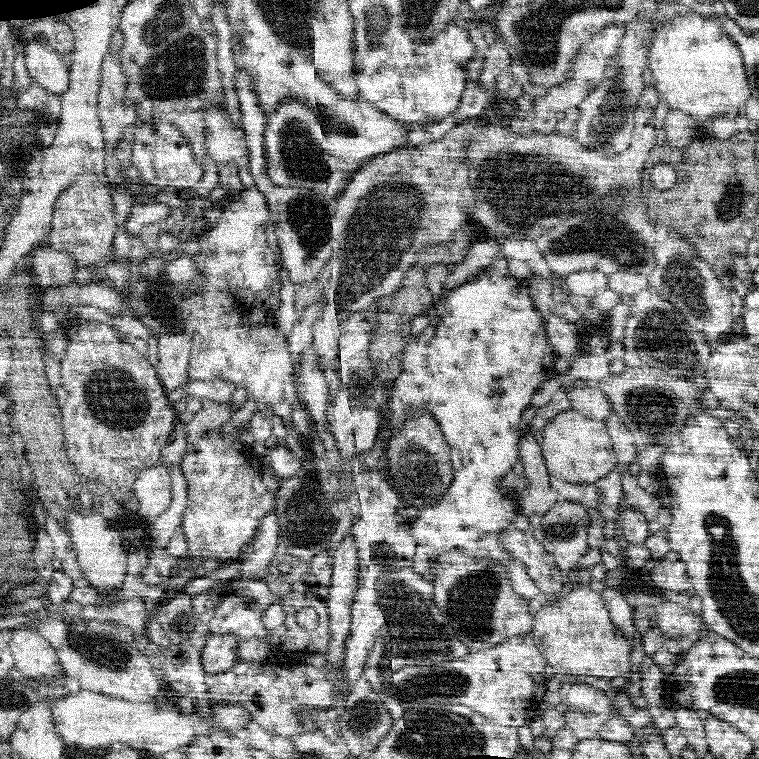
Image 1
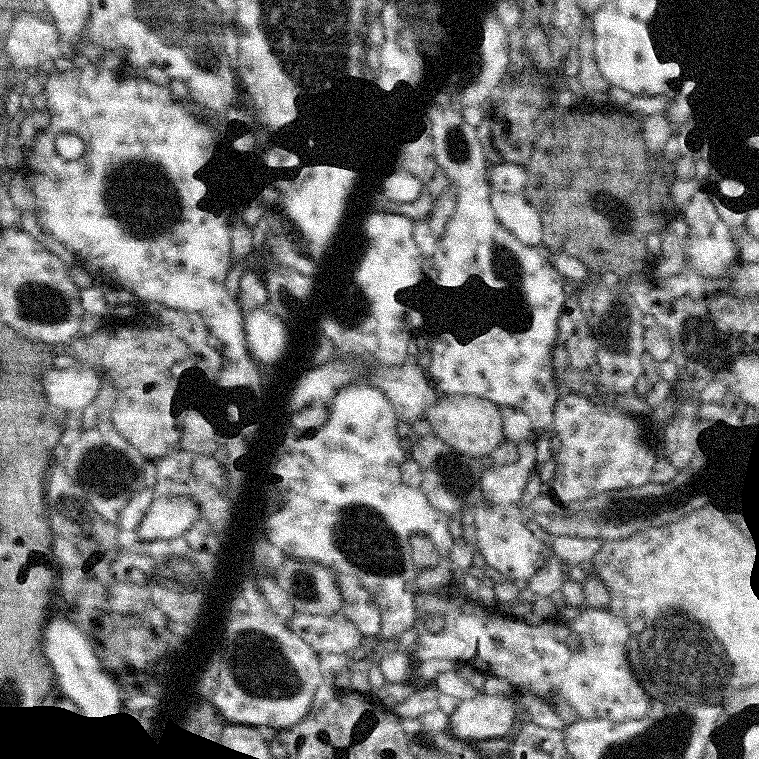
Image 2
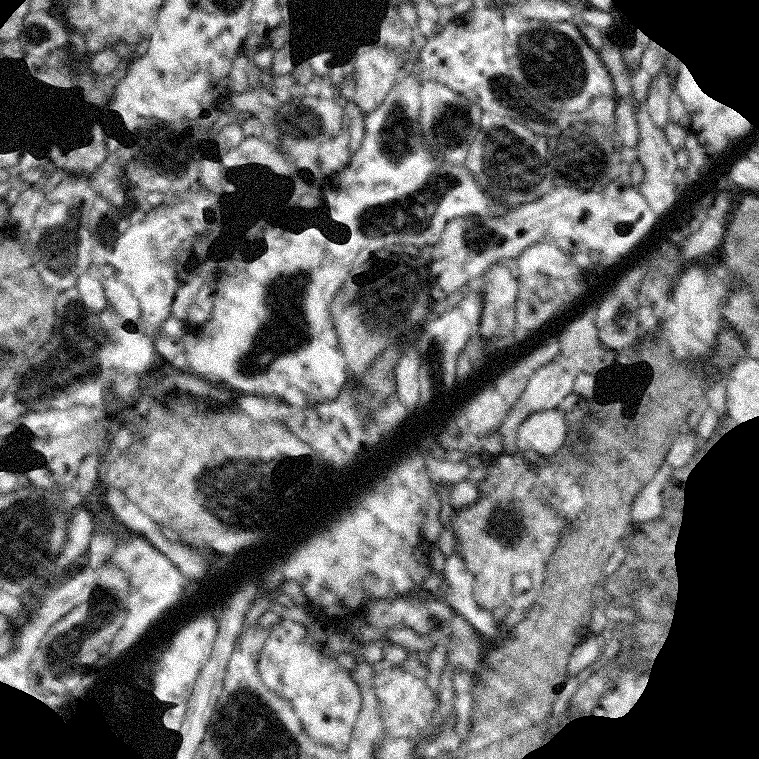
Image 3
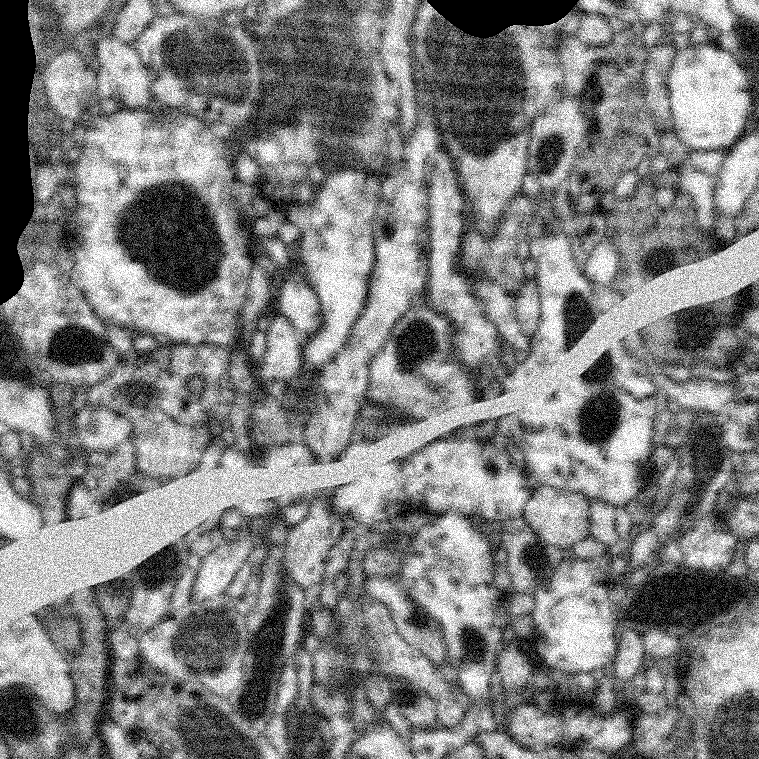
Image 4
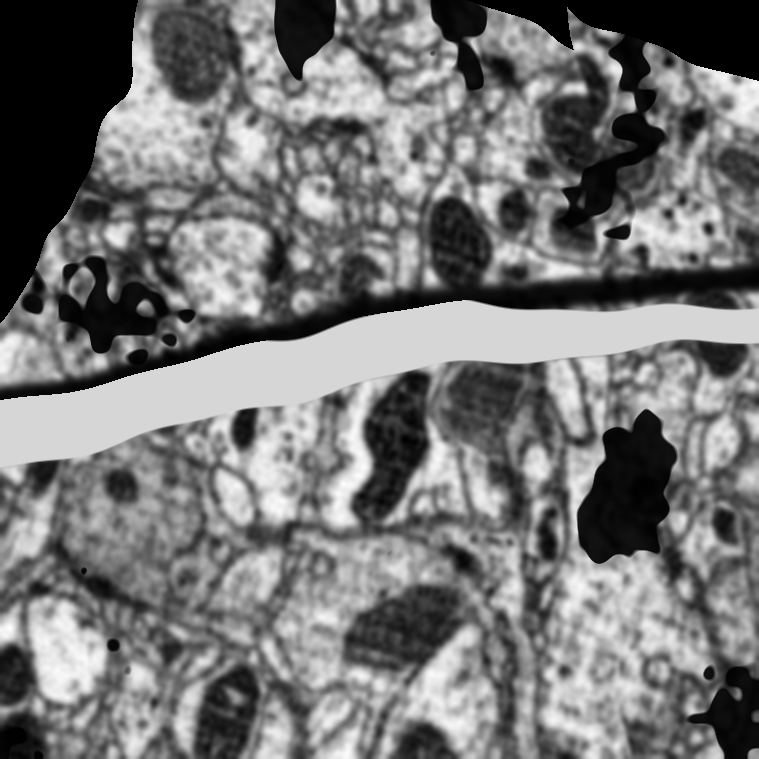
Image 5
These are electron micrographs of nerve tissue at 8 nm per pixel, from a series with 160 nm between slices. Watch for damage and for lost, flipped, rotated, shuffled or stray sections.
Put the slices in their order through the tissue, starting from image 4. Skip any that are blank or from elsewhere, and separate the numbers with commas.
4, 2, 5, 3, 1

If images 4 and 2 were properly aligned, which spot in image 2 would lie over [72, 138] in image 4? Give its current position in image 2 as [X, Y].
[27, 80]

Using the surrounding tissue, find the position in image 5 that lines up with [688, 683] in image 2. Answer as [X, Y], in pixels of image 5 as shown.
[194, 22]

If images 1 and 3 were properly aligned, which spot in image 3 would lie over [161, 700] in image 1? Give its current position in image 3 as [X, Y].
[683, 278]

